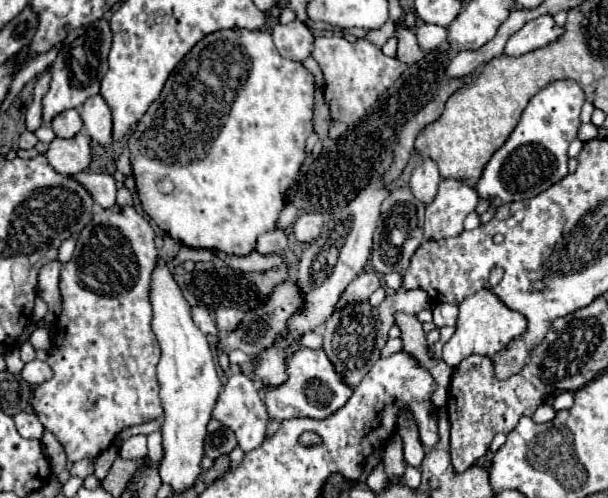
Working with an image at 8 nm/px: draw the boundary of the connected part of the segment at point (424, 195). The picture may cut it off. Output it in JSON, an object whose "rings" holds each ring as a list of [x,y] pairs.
{"rings":[[[424,158],[420,166],[416,166],[410,178],[410,188],[414,190],[414,196],[424,204],[430,204],[438,194],[438,184],[440,184],[440,172],[436,162],[432,158]]]}

